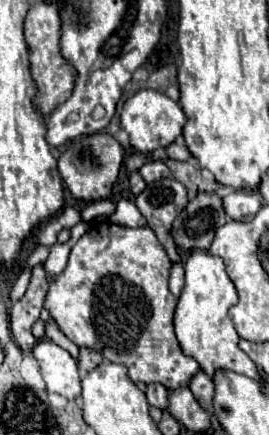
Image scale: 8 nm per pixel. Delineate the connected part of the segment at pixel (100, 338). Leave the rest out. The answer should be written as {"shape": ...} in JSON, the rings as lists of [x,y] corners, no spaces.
{"shape":[[[101,222],[85,232],[85,236],[81,236],[73,246],[67,268],[49,284],[45,308],[51,312],[51,318],[69,340],[73,340],[77,346],[87,346],[101,352],[105,360],[125,364],[133,382],[161,382],[169,390],[185,388],[201,366],[191,356],[183,354],[175,336],[173,312],[177,298],[167,286],[169,270],[171,260],[149,226],[127,228],[113,222]]]}

